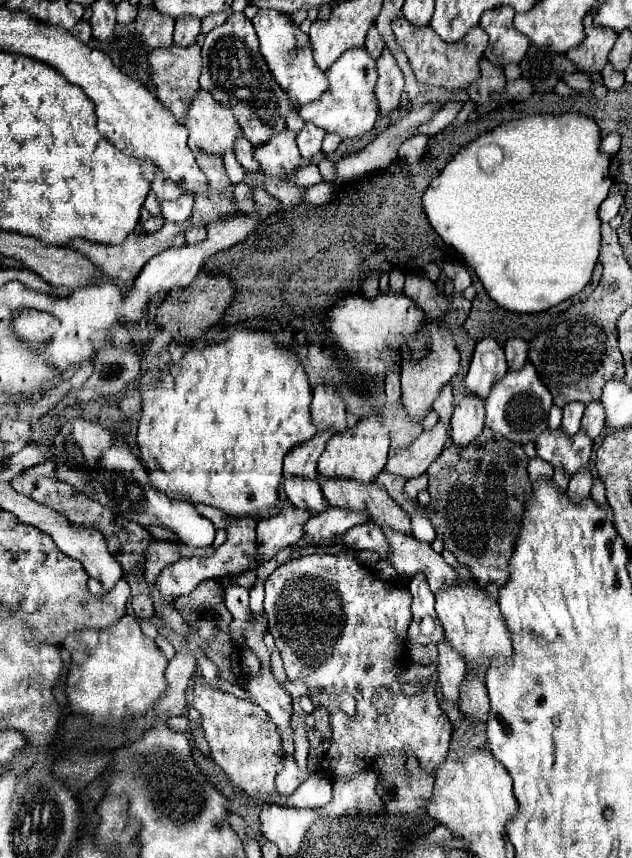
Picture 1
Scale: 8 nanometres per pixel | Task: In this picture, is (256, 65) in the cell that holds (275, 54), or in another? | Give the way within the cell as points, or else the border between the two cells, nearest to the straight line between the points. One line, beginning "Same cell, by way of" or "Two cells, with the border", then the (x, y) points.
Two cells, with the border (252, 21), (260, 41), (260, 52), (268, 63), (269, 71), (274, 75), (276, 82), (297, 101), (297, 107)

